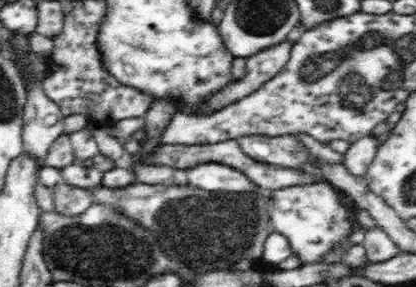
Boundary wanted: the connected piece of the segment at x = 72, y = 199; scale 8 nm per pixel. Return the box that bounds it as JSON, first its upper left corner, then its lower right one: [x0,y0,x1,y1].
[52,183,92,215]

